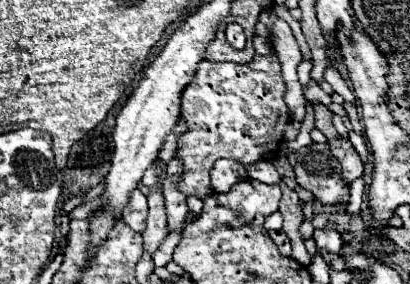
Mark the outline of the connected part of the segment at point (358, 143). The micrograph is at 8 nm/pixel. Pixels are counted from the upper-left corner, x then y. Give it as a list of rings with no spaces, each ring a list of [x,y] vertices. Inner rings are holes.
[[[349,131],[348,137],[349,137],[349,140],[351,141],[353,147],[358,152],[362,161],[364,162],[367,159],[370,151],[368,149],[368,146],[365,143],[363,137],[361,135],[358,135],[354,131]]]

